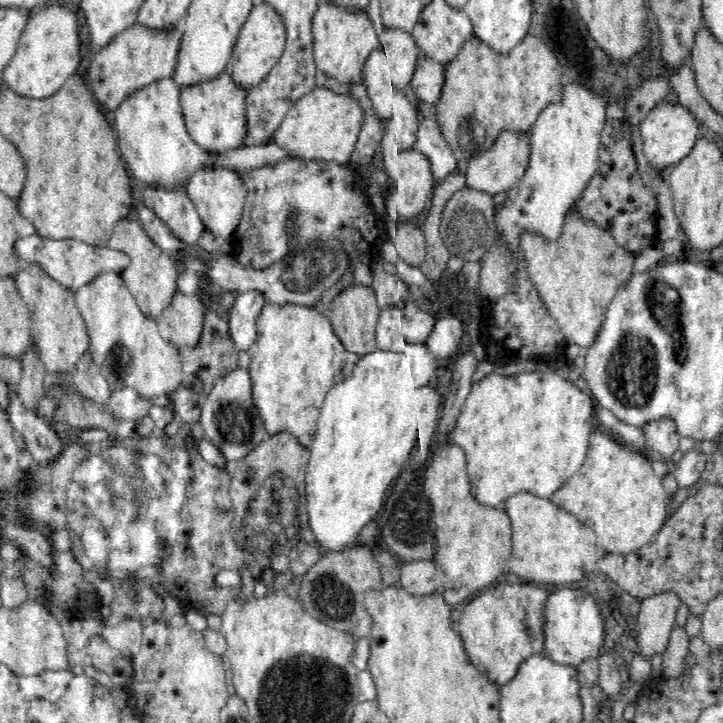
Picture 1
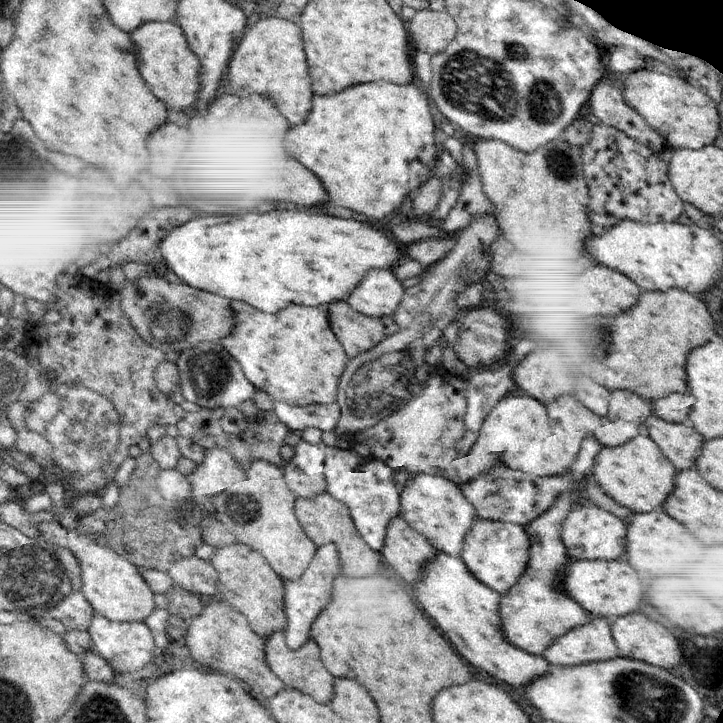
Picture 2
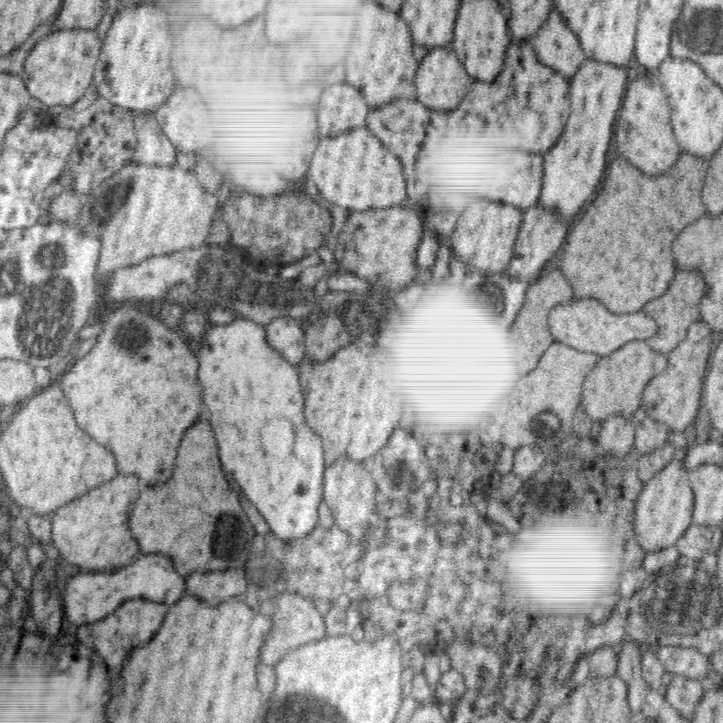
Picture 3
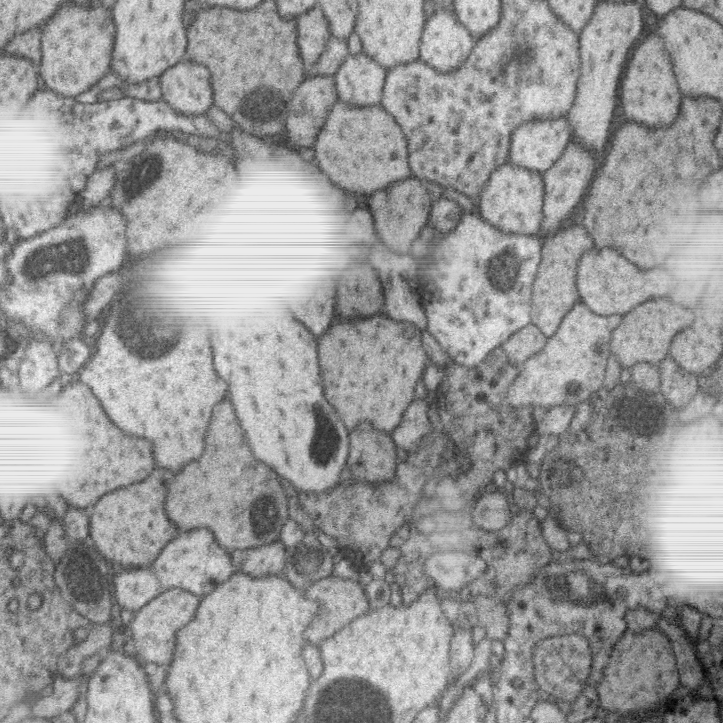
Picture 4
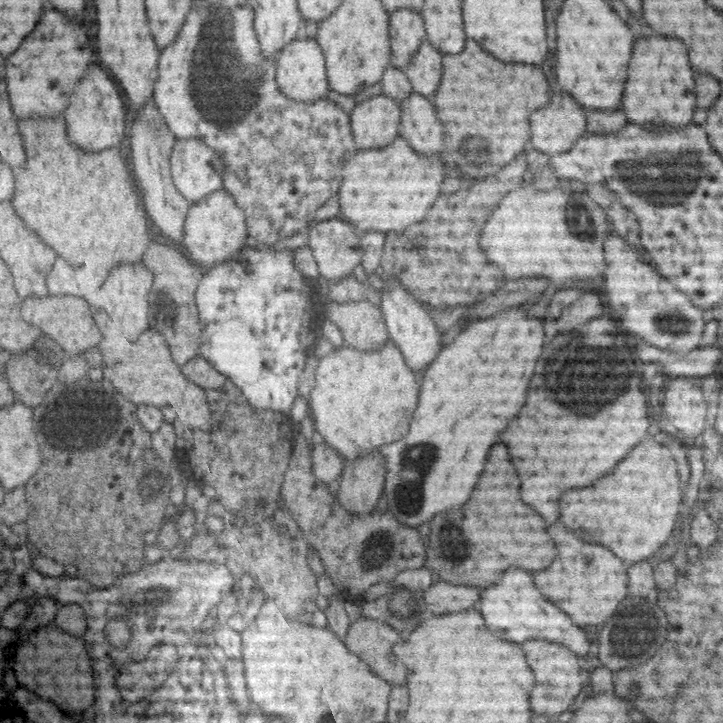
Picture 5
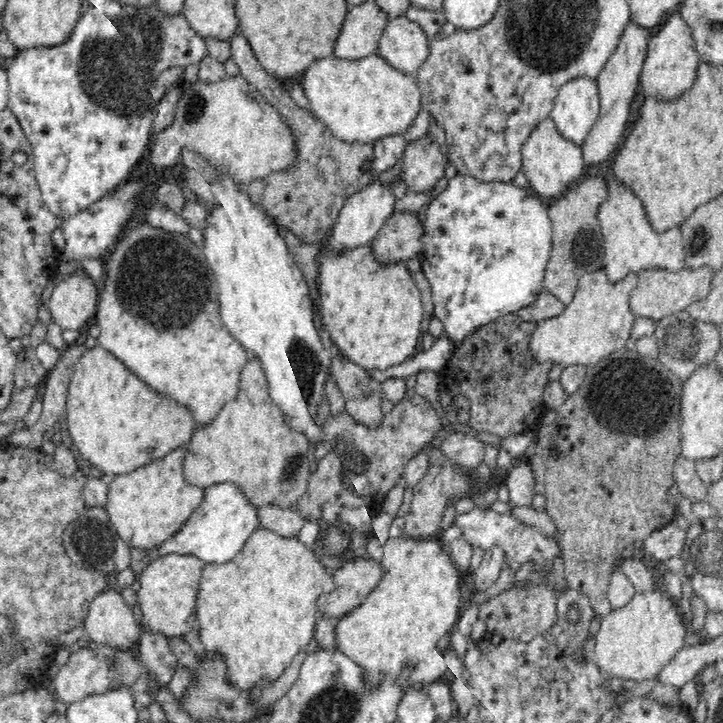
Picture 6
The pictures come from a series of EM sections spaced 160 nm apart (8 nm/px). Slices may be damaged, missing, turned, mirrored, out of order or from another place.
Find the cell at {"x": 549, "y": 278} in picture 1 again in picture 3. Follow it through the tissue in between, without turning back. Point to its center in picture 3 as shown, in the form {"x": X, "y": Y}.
{"x": 143, "y": 212}

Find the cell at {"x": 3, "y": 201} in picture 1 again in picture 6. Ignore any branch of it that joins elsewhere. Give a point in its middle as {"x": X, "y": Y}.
{"x": 707, "y": 234}

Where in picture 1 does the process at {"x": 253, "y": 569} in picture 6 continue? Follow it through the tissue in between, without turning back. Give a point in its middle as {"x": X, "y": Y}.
{"x": 434, "y": 680}

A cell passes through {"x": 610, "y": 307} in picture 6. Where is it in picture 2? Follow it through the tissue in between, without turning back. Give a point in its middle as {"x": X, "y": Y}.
{"x": 255, "y": 507}

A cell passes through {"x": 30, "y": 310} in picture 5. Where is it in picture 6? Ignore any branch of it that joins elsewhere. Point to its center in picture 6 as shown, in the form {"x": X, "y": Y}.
{"x": 658, "y": 293}

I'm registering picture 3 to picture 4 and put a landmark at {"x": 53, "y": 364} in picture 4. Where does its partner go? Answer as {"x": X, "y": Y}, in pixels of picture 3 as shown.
{"x": 28, "y": 361}

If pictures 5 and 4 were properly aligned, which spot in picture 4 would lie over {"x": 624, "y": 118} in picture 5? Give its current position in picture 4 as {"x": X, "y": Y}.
{"x": 116, "y": 57}

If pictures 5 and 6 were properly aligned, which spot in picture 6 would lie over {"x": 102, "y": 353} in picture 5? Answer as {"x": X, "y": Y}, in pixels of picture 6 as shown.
{"x": 623, "y": 336}

